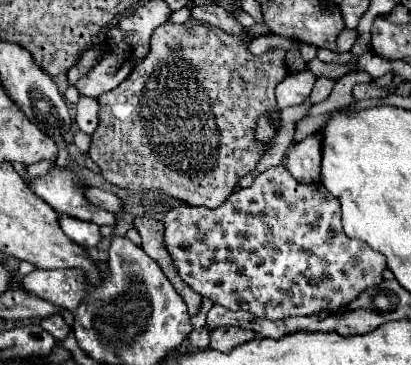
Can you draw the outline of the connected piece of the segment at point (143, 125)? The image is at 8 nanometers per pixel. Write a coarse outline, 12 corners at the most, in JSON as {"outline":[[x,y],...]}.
{"outline":[[190,17],[100,95],[90,159],[222,205],[286,51]]}

